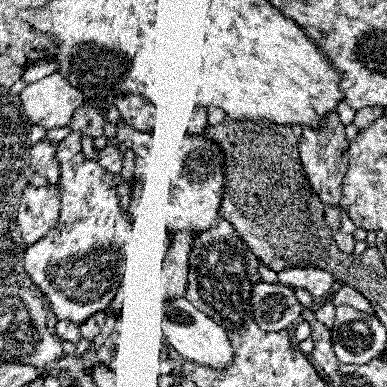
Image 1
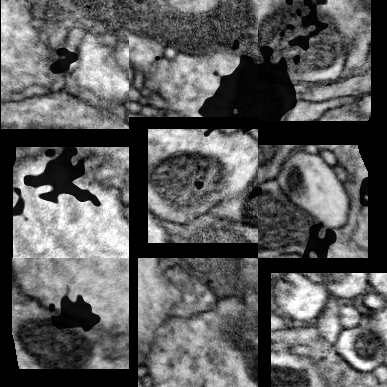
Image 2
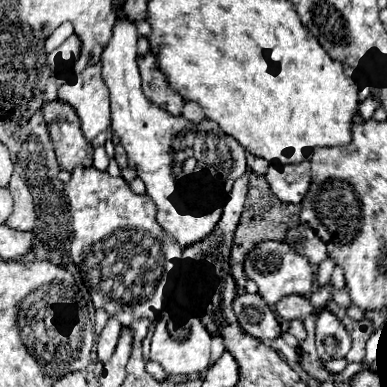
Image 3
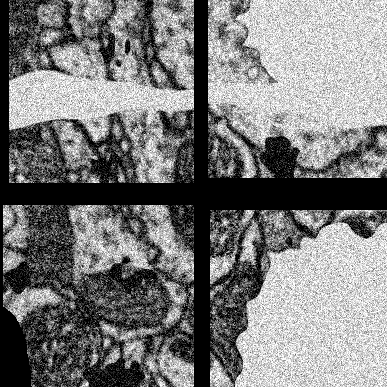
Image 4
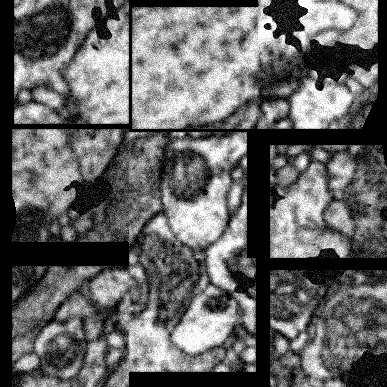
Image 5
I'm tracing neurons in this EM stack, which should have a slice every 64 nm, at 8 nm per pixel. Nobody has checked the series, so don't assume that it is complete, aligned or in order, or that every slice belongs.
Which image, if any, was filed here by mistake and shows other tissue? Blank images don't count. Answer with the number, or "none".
none

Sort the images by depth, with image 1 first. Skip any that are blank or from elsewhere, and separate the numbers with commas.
1, 5, 2, 4, 3

